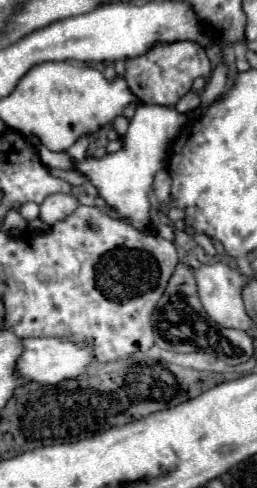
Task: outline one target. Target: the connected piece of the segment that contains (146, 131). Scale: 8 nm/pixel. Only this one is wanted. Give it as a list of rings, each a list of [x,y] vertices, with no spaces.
[[[142,104],[136,108],[136,114],[124,138],[124,146],[118,152],[106,154],[102,158],[92,158],[92,156],[84,158],[76,162],[72,168],[78,170],[90,184],[96,186],[98,196],[104,198],[104,202],[114,210],[116,216],[128,220],[134,228],[144,230],[146,226],[152,224],[150,192],[154,188],[154,176],[156,172],[168,166],[170,148],[184,130],[186,122],[188,118],[172,108]]]

